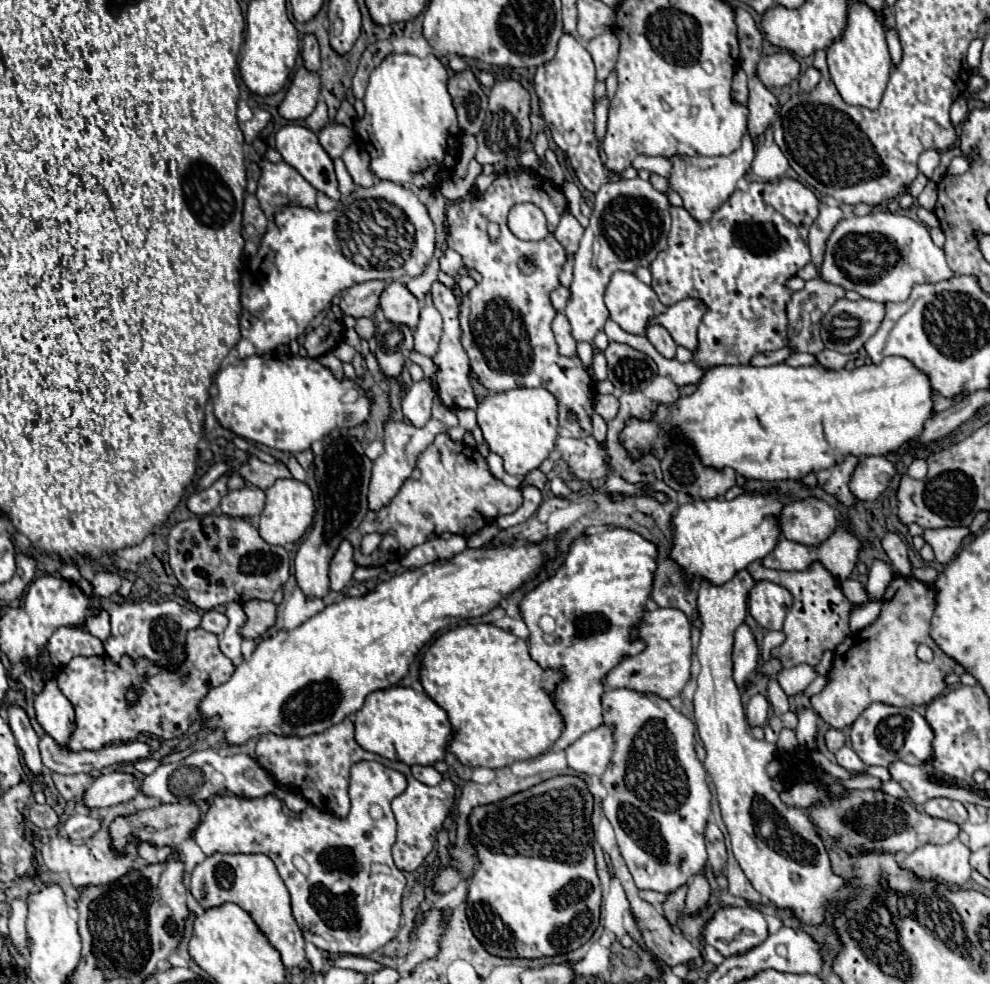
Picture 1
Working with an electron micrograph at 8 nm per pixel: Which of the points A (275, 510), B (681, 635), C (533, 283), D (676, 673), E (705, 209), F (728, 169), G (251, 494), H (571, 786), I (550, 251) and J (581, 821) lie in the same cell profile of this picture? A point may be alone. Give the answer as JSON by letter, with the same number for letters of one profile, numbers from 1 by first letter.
{"A":1,"B":2,"C":3,"D":2,"E":4,"F":4,"G":5,"H":6,"I":3,"J":6}

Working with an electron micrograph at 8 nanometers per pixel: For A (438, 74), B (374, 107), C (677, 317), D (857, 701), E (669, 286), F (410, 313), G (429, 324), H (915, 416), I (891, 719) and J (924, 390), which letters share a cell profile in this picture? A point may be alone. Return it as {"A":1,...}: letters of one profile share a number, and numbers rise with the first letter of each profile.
{"A":1,"B":1,"C":2,"D":3,"E":4,"F":5,"G":6,"H":7,"I":8,"J":7}

